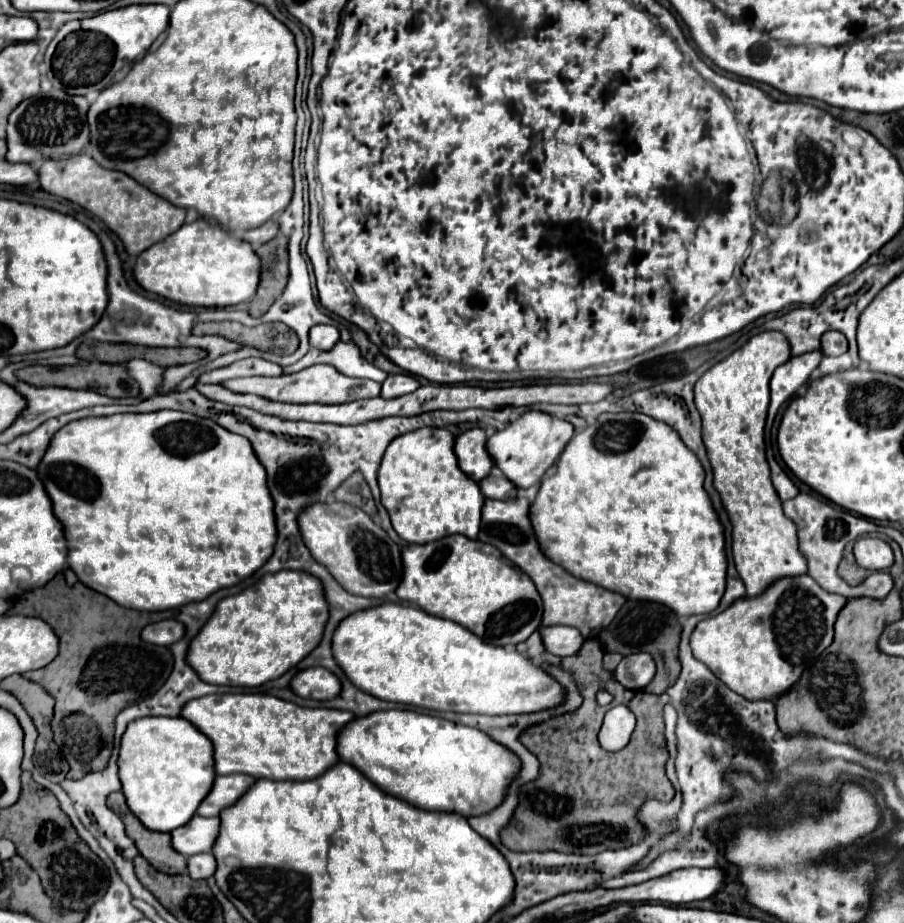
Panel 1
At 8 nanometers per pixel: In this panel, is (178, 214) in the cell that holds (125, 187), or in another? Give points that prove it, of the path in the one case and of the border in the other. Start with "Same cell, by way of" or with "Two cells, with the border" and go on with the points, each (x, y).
Same cell, by way of (160, 203)

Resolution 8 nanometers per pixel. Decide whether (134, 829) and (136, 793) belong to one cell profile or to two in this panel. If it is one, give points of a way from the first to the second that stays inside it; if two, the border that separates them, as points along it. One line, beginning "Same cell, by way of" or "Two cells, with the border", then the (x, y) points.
Two cells, with the border (121, 791), (132, 814), (148, 830), (169, 833)

